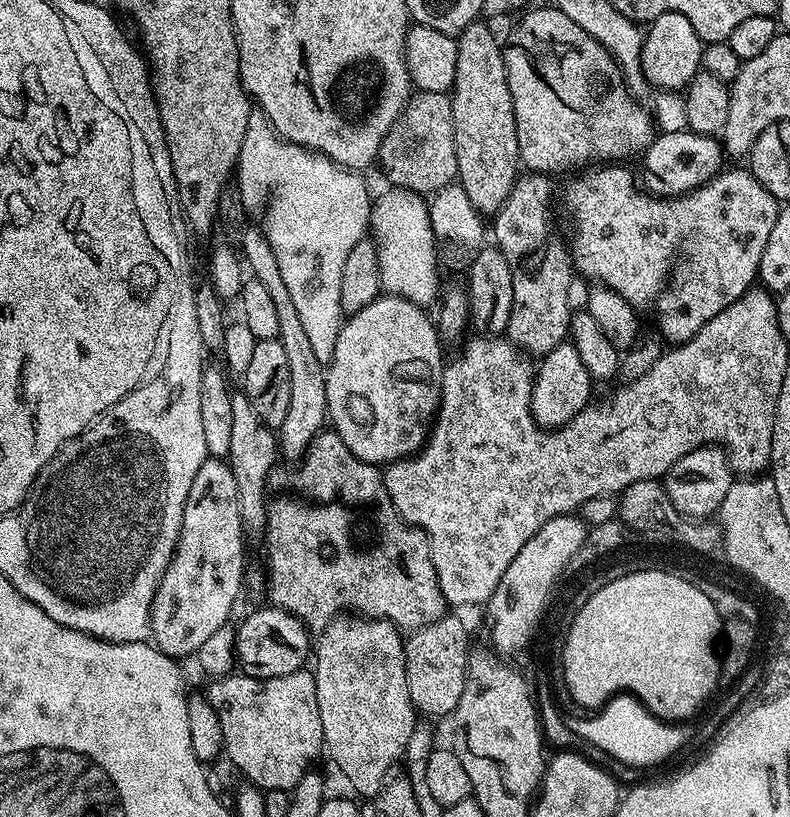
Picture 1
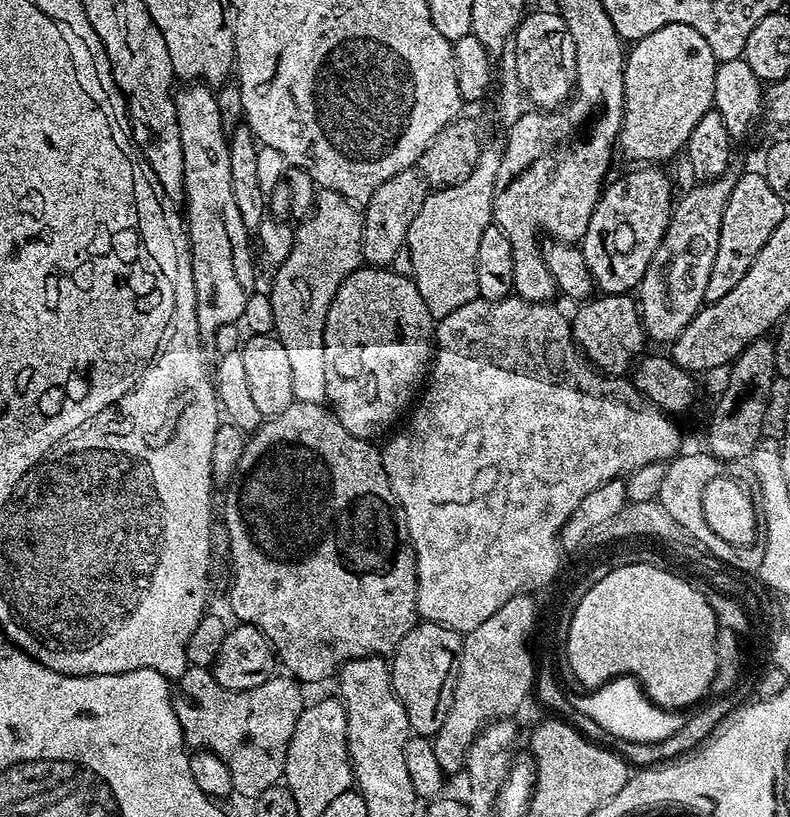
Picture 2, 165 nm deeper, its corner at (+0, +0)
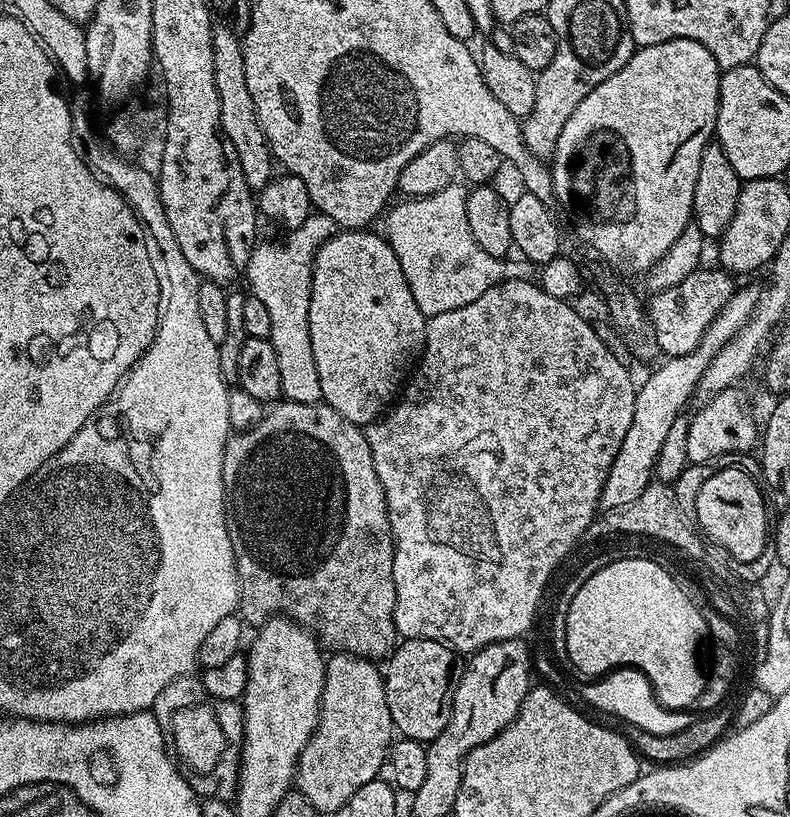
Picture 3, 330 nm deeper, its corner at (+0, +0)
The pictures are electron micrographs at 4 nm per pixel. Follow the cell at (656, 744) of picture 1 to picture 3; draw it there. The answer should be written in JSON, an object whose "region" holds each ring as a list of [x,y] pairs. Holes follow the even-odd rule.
{"region":[[[625,666],[589,681],[582,690],[582,696],[596,709],[612,714],[626,721],[627,725],[646,730],[650,734],[674,734],[690,726],[695,719],[691,711],[666,708],[661,704],[656,698],[652,683],[637,668]]]}

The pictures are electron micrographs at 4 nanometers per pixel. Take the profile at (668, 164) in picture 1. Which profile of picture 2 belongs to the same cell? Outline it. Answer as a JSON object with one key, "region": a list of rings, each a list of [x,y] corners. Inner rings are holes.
{"region":[[[636,166],[633,168],[636,169],[626,173],[621,180],[613,179],[600,193],[600,201],[594,206],[594,214],[590,214],[590,226],[586,226],[584,239],[578,244],[580,253],[586,258],[586,266],[592,275],[593,285],[601,293],[609,296],[623,296],[639,289],[642,274],[646,274],[646,266],[650,266],[650,258],[654,258],[654,250],[658,250],[666,234],[674,207],[672,180],[663,172],[663,167]]]}

